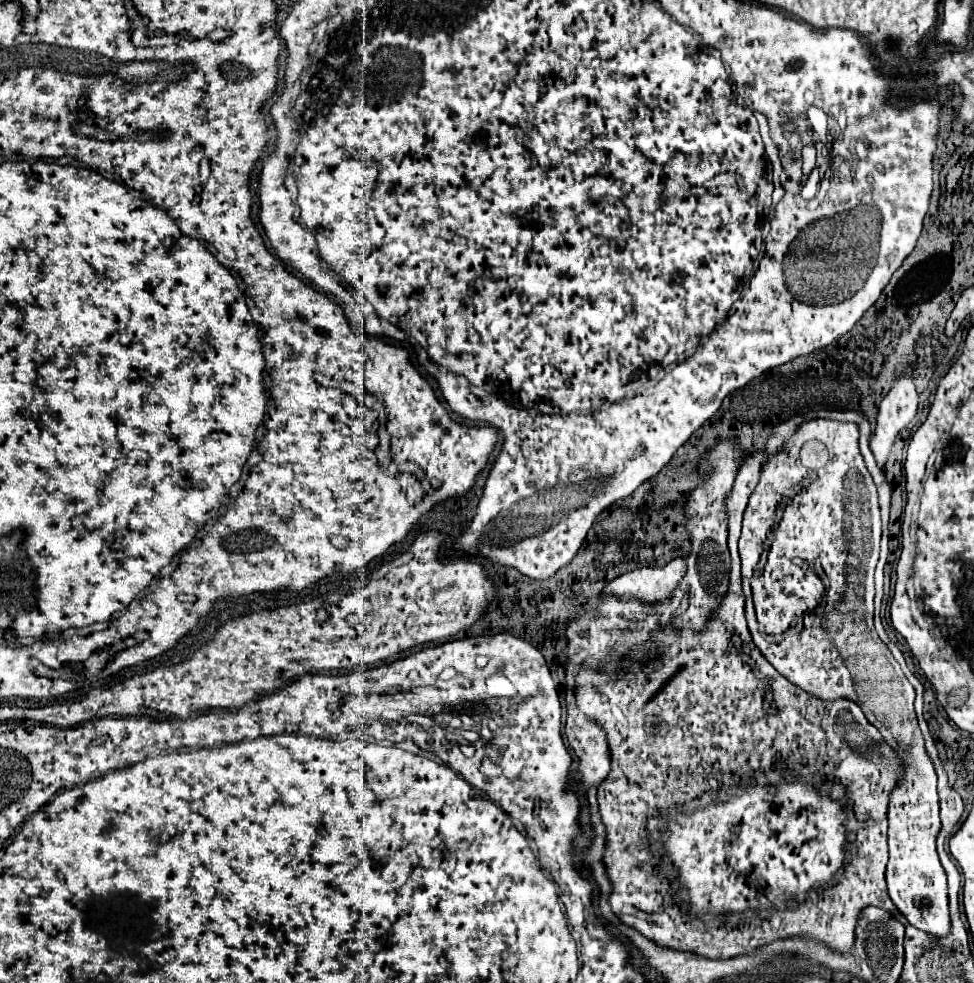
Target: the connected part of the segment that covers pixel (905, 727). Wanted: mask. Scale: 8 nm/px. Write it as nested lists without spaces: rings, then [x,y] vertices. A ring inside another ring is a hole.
[[[829,419],[805,421],[793,433],[785,449],[779,455],[771,457],[765,469],[762,469],[761,481],[749,499],[738,541],[743,579],[742,589],[746,598],[745,615],[753,642],[759,647],[759,651],[771,661],[771,665],[779,669],[779,673],[783,673],[785,679],[789,679],[791,683],[795,683],[797,687],[801,687],[813,697],[849,699],[857,703],[863,709],[869,723],[873,723],[881,731],[883,739],[891,745],[891,749],[903,761],[905,775],[899,787],[891,793],[891,803],[888,805],[887,812],[889,849],[889,861],[885,873],[887,890],[892,902],[897,905],[897,909],[907,917],[907,921],[913,927],[923,929],[935,937],[943,937],[949,933],[949,903],[947,903],[947,877],[945,877],[945,871],[939,863],[937,849],[935,849],[935,837],[941,829],[937,775],[935,775],[931,759],[925,753],[923,737],[917,725],[917,717],[913,709],[915,689],[907,681],[899,663],[895,661],[887,645],[879,639],[874,628],[874,573],[877,559],[879,559],[881,517],[879,517],[879,503],[877,503],[877,487],[863,463],[857,439],[859,439],[859,429],[855,423],[841,423],[841,421],[829,421]],[[813,451],[823,451],[823,471],[811,471],[811,467],[803,463],[803,455],[807,459],[807,455],[813,455]],[[785,497],[793,499],[789,501],[789,505],[782,505],[783,511],[786,506],[787,509],[775,531],[775,541],[773,541],[775,551],[783,551],[783,555],[791,555],[791,559],[793,555],[799,555],[799,559],[819,561],[823,571],[827,571],[829,587],[824,612],[821,615],[815,615],[815,623],[811,623],[811,627],[803,627],[803,631],[783,631],[781,635],[781,629],[779,631],[767,631],[767,629],[759,631],[751,591],[763,591],[763,578],[755,568],[763,553],[763,543],[773,529],[775,511]]]

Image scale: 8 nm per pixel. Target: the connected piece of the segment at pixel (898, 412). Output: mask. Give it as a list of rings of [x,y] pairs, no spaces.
[[[901,377],[895,381],[895,387],[887,393],[887,397],[879,405],[877,425],[869,439],[869,447],[875,455],[879,469],[885,469],[891,447],[903,427],[917,413],[917,391],[911,377]]]

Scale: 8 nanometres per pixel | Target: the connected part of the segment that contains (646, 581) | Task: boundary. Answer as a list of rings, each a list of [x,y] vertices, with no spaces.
[[[671,561],[665,567],[635,569],[605,585],[603,595],[613,595],[621,597],[623,601],[635,601],[645,605],[661,605],[671,599],[685,573],[685,561]]]

